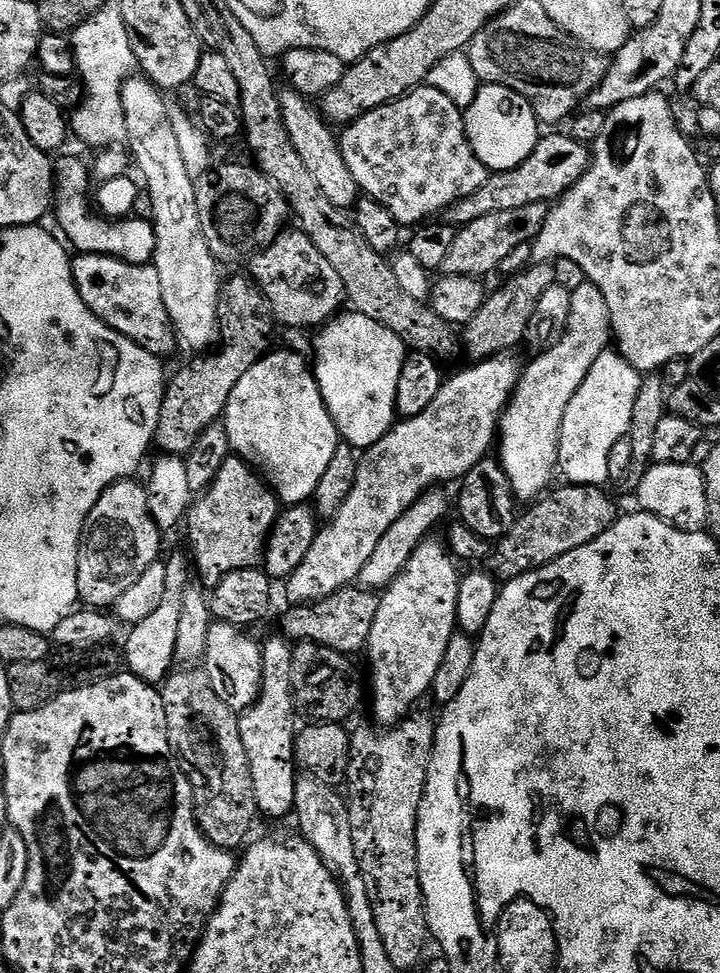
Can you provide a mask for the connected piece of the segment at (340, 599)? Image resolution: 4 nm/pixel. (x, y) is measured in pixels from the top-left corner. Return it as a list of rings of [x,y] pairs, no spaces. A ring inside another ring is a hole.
[[[349,586],[313,604],[297,604],[289,607],[289,612],[284,616],[282,632],[293,642],[309,640],[345,654],[363,653],[368,646],[374,618],[378,618],[379,605],[380,596],[375,591]]]

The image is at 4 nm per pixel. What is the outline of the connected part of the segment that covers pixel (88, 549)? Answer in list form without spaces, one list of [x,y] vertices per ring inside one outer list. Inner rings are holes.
[[[136,478],[108,485],[84,523],[78,550],[78,594],[89,609],[108,610],[160,556],[162,531],[151,517],[147,490]]]

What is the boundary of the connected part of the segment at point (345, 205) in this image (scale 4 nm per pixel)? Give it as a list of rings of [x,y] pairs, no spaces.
[[[284,90],[279,95],[282,122],[286,126],[286,134],[294,150],[298,150],[306,171],[312,175],[314,182],[318,182],[322,194],[326,194],[326,198],[330,198],[330,202],[334,202],[336,208],[341,210],[355,208],[362,193],[358,182],[354,182],[354,174],[350,174],[350,170],[346,167],[346,158],[342,158],[340,141],[333,125],[324,119],[319,107],[301,92]]]

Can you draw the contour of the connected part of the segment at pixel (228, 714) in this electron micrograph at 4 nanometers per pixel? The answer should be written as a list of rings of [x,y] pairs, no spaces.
[[[184,666],[173,671],[163,681],[160,697],[166,710],[168,740],[192,787],[192,800],[196,803],[196,821],[202,834],[214,846],[229,850],[236,850],[236,847],[239,849],[249,839],[247,836],[252,823],[258,820],[254,802],[254,778],[250,778],[250,762],[246,758],[246,746],[242,746],[239,715],[233,712],[230,706],[226,706],[222,698],[218,698],[211,675],[200,666]]]

